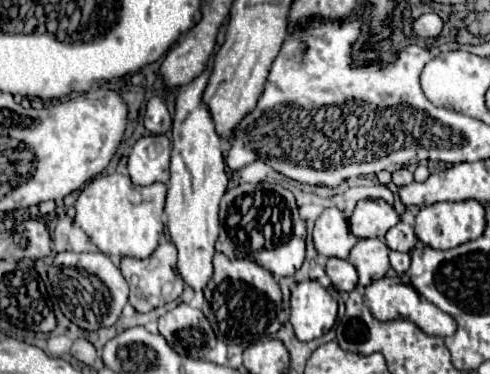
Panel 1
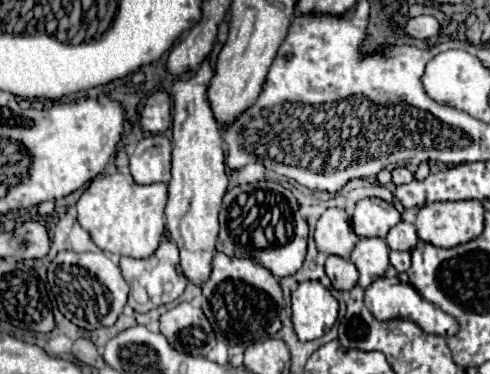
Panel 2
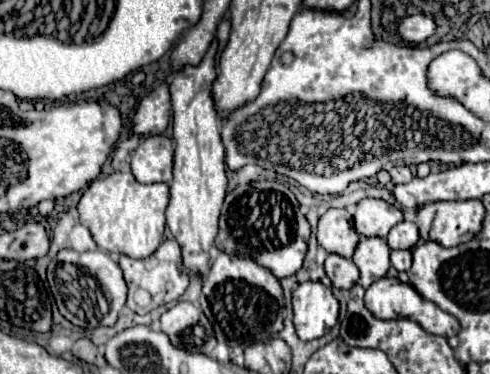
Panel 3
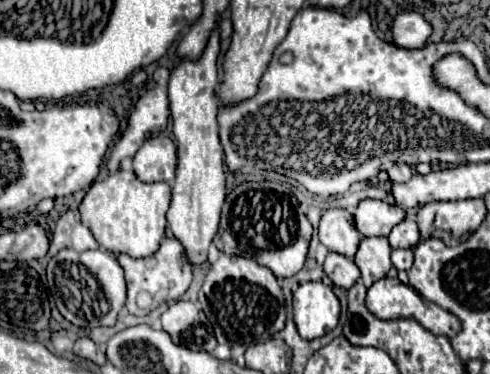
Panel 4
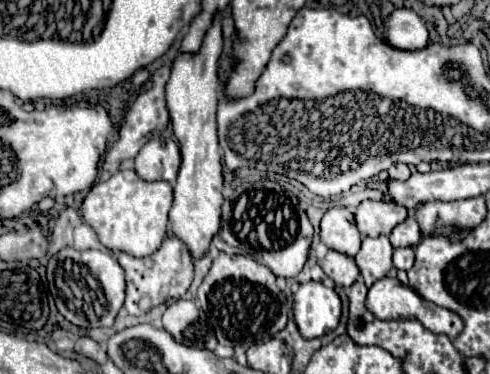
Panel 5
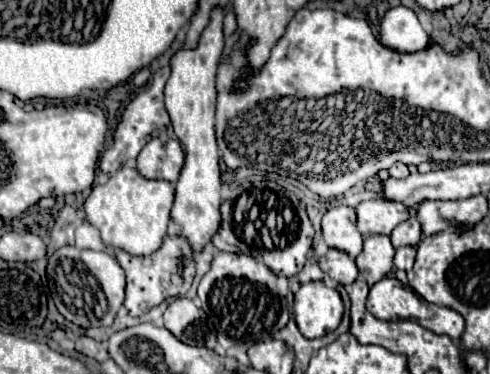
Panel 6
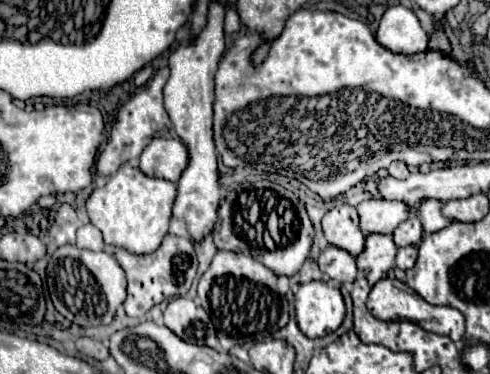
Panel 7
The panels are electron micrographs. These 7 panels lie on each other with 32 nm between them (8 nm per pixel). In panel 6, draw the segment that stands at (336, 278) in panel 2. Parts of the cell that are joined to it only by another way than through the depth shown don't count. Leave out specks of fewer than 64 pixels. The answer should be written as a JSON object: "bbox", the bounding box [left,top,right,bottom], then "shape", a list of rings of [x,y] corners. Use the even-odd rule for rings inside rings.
{"bbox":[320,248,358,286],"shape":[[[330,248],[326,256],[320,260],[320,268],[338,284],[348,286],[358,278],[358,268],[354,258],[350,258],[346,252],[340,252],[336,248]]]}

